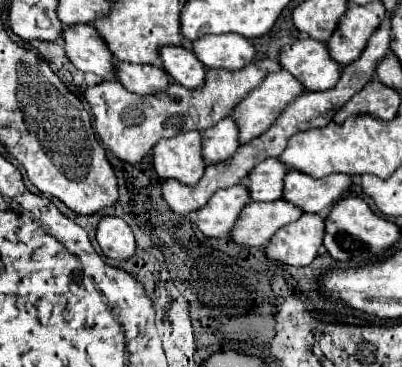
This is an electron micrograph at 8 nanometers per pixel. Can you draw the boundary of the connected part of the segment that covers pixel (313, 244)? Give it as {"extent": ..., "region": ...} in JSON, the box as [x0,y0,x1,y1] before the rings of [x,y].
{"extent":[265,213,325,267],"region":[[[303,213],[295,223],[289,223],[285,229],[277,231],[265,251],[275,261],[305,267],[317,257],[317,251],[323,245],[323,235],[325,217]]]}

